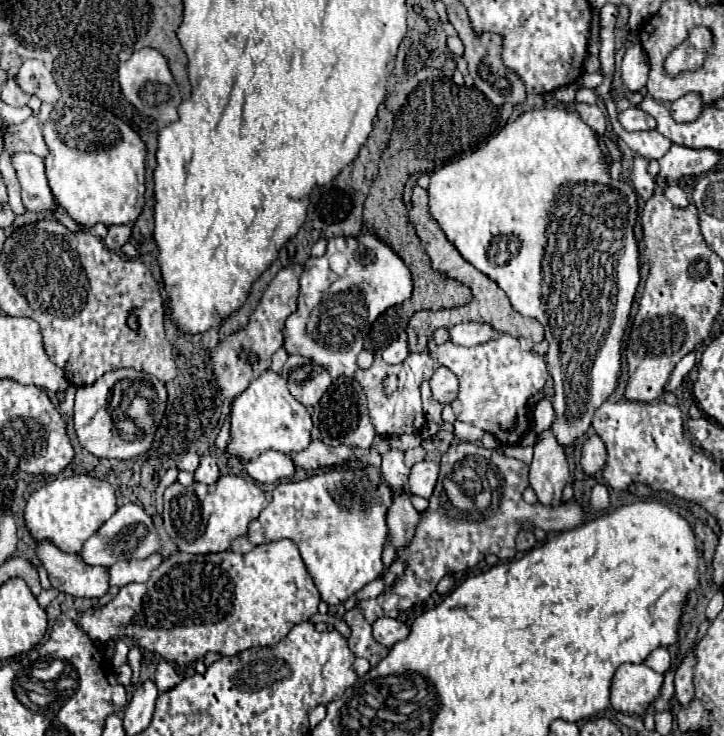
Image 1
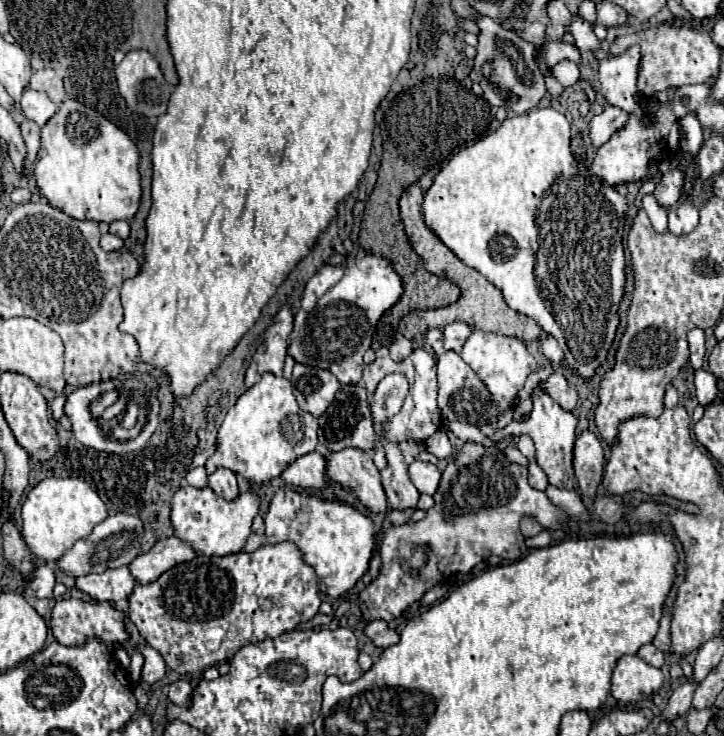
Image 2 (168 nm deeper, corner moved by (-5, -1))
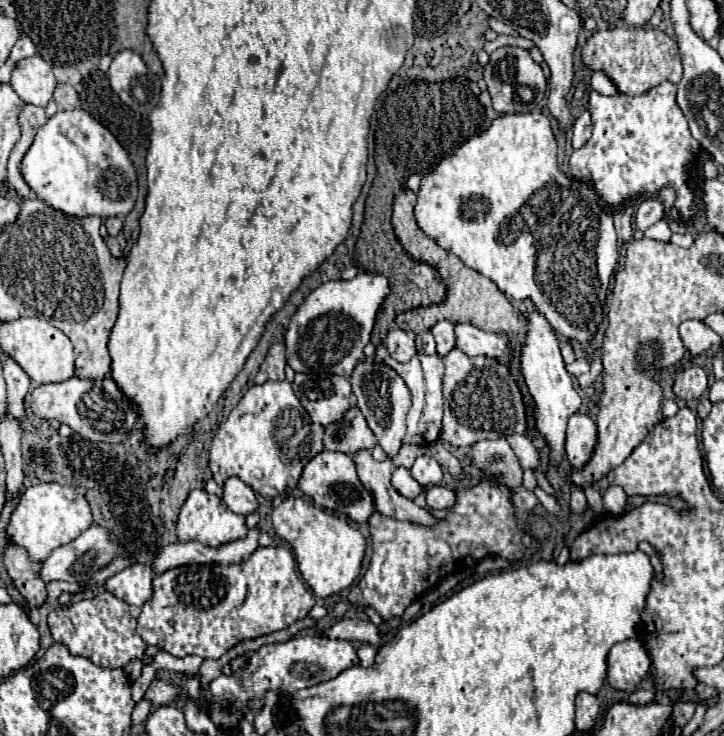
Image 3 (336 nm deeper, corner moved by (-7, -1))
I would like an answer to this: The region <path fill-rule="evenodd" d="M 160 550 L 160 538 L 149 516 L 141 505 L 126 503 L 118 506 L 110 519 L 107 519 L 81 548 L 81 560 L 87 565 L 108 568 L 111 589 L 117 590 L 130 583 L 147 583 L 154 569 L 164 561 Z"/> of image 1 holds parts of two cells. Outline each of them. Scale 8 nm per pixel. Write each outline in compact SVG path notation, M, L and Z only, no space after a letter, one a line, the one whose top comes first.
M126 503L118 506L110 519L107 519L81 548L81 560L87 565L109 568L116 561L143 560L158 553L160 550L160 538L153 524L152 516L149 516L141 505Z
M153 553L143 560L116 561L108 568L111 589L117 590L130 583L147 583L154 569L164 561L161 553Z

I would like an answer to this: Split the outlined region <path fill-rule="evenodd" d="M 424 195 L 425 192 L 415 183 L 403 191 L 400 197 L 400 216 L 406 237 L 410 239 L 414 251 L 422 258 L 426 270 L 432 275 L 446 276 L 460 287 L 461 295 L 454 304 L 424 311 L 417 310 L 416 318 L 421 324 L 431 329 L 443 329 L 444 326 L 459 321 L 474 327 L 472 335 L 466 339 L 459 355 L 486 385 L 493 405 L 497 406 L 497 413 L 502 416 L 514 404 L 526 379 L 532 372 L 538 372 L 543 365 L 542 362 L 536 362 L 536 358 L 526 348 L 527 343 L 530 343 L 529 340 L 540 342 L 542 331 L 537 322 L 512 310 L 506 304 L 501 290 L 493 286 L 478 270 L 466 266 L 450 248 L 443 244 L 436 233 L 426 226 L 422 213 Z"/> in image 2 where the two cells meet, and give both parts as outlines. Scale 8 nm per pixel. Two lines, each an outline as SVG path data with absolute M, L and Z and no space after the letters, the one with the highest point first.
M415 183L403 191L400 197L400 216L402 217L406 237L410 239L414 251L422 258L426 270L431 272L432 275L443 274L446 276L446 278L460 287L461 295L454 304L424 311L417 310L416 318L418 321L431 329L443 329L444 326L448 326L452 322L466 322L474 329L485 330L485 332L494 332L503 336L519 338L519 340L526 343L530 343L529 340L536 340L536 343L540 342L542 331L538 323L512 310L506 304L501 290L493 286L478 270L466 266L450 248L443 244L442 240L436 236L436 233L426 226L422 213L424 195L425 192Z
M474 329L472 335L466 339L466 342L459 353L460 358L468 364L489 392L492 397L493 405L497 406L499 416L506 414L516 396L522 390L524 382L532 374L538 372L542 362L536 362L536 358L528 352L528 344L511 336L503 336L494 332L485 332L485 330Z

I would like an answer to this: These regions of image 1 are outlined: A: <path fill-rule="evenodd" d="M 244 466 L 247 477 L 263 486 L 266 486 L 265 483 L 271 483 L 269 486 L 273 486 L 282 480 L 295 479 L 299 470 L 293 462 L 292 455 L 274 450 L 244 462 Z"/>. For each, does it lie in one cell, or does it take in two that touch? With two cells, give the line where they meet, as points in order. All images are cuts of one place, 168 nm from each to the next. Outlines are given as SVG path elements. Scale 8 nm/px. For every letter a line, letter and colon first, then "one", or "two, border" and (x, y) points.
A: one

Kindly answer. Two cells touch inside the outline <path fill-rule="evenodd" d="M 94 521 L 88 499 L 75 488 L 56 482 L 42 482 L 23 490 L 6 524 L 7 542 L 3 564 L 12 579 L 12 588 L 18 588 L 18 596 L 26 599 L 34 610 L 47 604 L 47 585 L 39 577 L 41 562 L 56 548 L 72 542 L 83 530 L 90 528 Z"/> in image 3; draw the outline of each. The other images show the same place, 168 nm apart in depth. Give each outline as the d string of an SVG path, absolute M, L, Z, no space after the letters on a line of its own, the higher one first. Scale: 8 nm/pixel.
M42 482L23 490L6 524L7 543L22 546L33 562L44 562L60 546L72 542L93 525L95 517L88 499L75 488Z
M6 542L3 552L3 564L12 579L12 588L18 588L18 596L26 599L31 607L36 610L38 606L46 606L47 589L46 584L39 577L41 562L33 562L22 546Z

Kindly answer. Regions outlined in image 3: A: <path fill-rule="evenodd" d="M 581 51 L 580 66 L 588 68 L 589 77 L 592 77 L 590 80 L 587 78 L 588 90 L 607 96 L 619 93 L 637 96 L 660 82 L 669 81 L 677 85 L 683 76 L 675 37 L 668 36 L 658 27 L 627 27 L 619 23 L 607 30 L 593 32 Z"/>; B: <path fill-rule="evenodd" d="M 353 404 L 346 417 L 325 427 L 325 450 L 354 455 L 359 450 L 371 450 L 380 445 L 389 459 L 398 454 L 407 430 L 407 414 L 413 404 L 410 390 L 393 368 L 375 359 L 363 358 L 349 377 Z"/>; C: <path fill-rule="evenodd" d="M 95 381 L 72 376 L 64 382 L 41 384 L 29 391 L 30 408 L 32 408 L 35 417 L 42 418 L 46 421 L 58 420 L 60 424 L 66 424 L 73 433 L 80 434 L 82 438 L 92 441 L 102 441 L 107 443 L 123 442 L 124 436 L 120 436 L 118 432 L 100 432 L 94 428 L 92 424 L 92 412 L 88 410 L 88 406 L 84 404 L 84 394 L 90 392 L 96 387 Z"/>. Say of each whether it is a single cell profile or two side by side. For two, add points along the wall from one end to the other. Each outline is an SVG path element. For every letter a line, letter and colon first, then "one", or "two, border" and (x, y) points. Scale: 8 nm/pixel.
A: two, border (590, 73), (597, 70), (601, 71), (619, 92)
B: two, border (353, 405), (363, 415), (378, 444)
C: one

